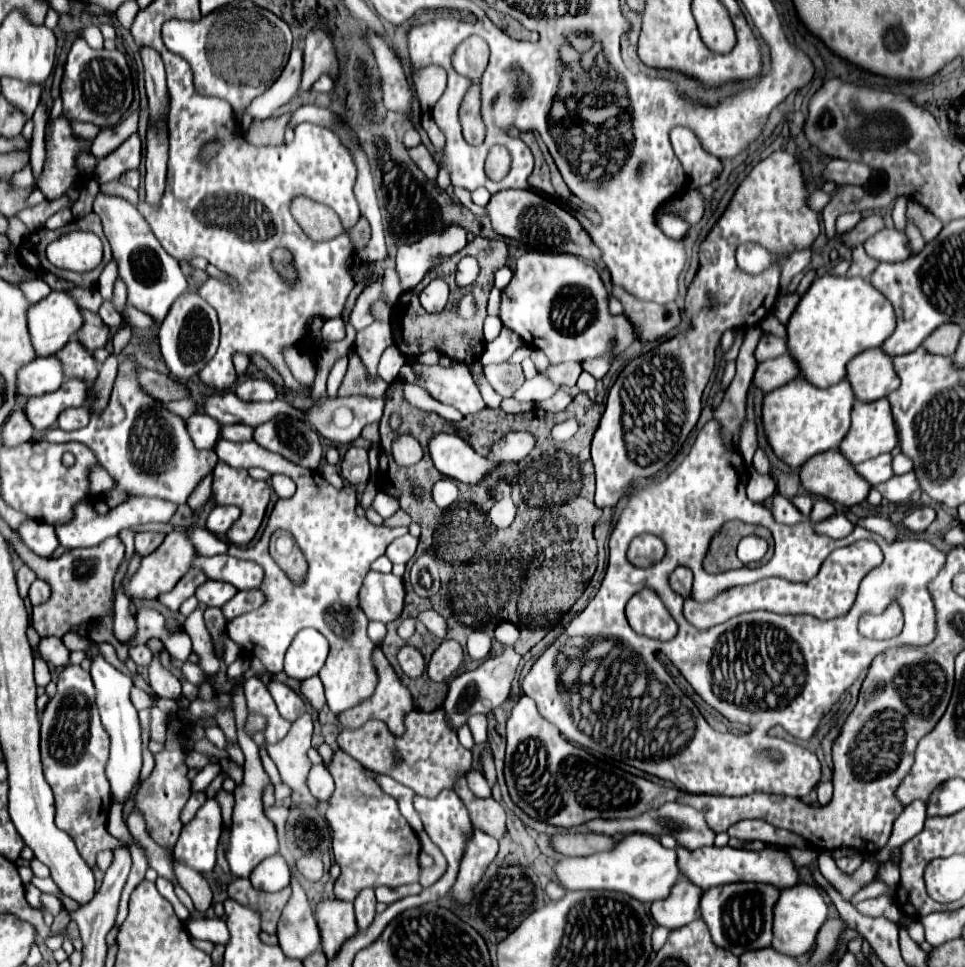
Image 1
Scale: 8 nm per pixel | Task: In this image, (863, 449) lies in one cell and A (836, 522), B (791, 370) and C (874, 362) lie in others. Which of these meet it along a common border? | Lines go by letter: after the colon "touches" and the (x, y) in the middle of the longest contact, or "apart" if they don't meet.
A: apart
B: apart
C: touches (871, 400)

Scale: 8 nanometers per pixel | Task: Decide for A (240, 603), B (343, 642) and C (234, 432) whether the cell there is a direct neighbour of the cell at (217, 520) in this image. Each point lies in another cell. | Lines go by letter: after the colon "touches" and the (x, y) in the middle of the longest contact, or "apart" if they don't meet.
A: apart
B: touches (210, 531)
C: apart

